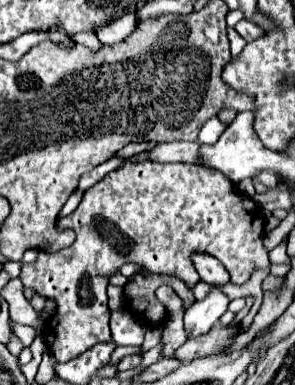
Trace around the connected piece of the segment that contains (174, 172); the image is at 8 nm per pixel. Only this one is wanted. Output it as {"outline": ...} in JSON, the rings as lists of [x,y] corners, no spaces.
{"outline":[[[127,160],[117,170],[109,172],[95,186],[85,190],[77,210],[63,220],[57,220],[57,230],[75,230],[77,240],[59,250],[49,252],[41,250],[37,260],[21,266],[21,282],[25,288],[31,288],[43,298],[57,302],[57,310],[51,320],[45,322],[45,342],[57,362],[69,362],[81,356],[85,350],[95,344],[109,342],[109,306],[107,306],[107,286],[109,276],[115,274],[123,264],[135,262],[141,268],[157,274],[173,274],[183,278],[189,286],[199,282],[199,274],[191,260],[193,254],[209,254],[217,258],[229,272],[233,284],[245,284],[255,270],[269,268],[267,250],[263,246],[265,222],[263,214],[259,216],[257,206],[247,196],[239,196],[235,184],[219,170],[199,166],[199,164],[169,164],[153,160]]]}

